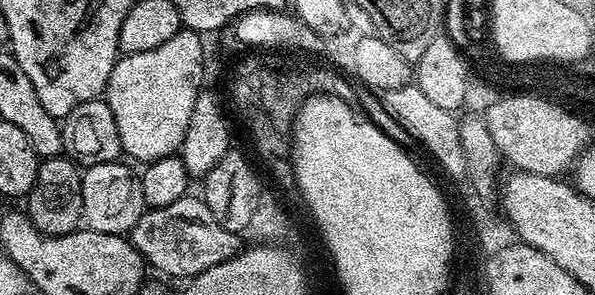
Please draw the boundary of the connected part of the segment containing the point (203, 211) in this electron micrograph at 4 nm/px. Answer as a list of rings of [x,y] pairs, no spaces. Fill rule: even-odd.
[[[185,195],[164,208],[147,208],[128,237],[145,262],[172,277],[191,279],[202,271],[235,257],[242,248],[241,236],[227,231],[216,220],[203,198]]]

